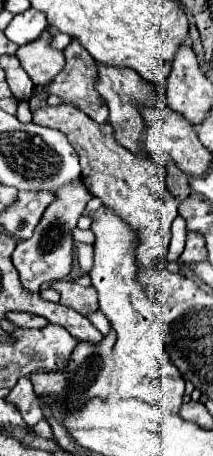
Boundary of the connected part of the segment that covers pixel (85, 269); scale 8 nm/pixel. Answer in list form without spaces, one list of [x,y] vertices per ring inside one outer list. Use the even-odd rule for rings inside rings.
[[[73,240],[78,253],[79,268],[83,275],[87,275],[93,266],[94,250],[92,245],[87,245]]]

